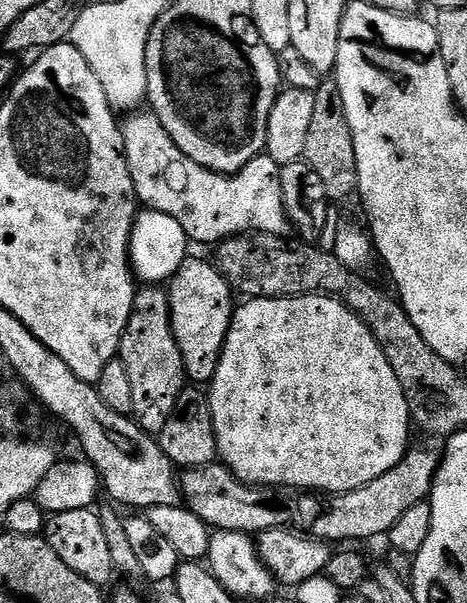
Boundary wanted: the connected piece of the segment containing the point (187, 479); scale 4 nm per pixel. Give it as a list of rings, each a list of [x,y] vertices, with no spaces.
[[[407,449],[396,468],[388,468],[384,476],[347,494],[291,496],[282,488],[250,486],[241,482],[225,464],[211,464],[181,471],[182,497],[192,513],[218,532],[257,536],[263,530],[276,530],[283,524],[298,528],[301,522],[310,521],[313,537],[327,544],[346,544],[349,538],[378,538],[381,534],[383,537],[389,535],[392,524],[396,524],[412,504],[427,501],[434,487],[439,455],[430,450],[414,449]]]

